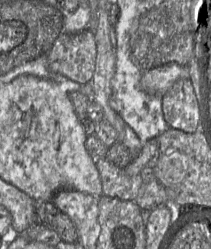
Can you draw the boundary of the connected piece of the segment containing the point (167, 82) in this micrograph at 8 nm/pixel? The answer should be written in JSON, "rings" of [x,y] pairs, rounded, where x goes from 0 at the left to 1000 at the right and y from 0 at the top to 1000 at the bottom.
{"rings":[[[801,253],[678,285],[664,341],[706,382],[773,386],[853,317],[891,317],[886,265]]]}

